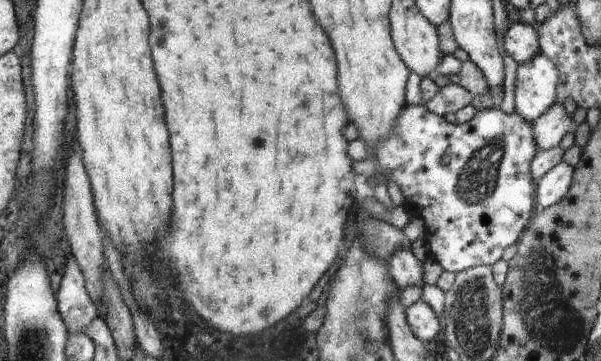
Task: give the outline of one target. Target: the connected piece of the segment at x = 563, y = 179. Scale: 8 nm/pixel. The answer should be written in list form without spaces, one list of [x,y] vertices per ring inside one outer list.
[[[564,161],[551,168],[538,182],[536,189],[536,212],[558,204],[569,191],[574,169]]]

